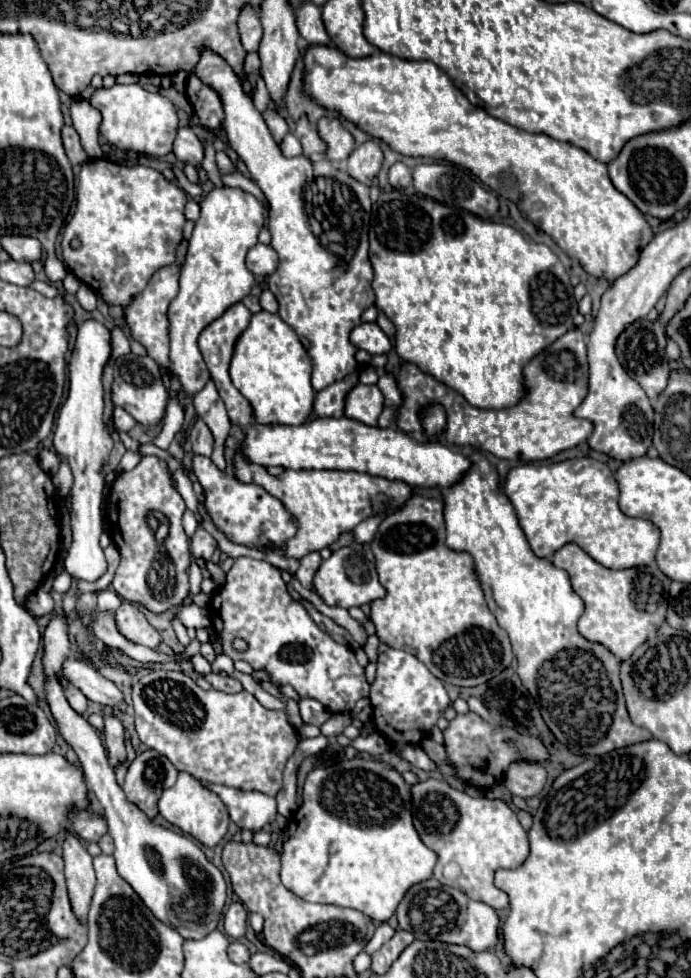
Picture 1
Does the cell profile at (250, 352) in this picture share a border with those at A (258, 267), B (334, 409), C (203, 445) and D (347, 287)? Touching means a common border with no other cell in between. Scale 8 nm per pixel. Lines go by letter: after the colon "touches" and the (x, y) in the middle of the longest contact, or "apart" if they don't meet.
A: apart
B: touches (313, 404)
C: apart
D: touches (303, 346)

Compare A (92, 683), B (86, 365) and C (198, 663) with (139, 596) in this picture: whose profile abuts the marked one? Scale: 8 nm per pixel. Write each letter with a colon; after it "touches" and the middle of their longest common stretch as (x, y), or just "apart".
A: apart
B: touches (104, 506)
C: apart

